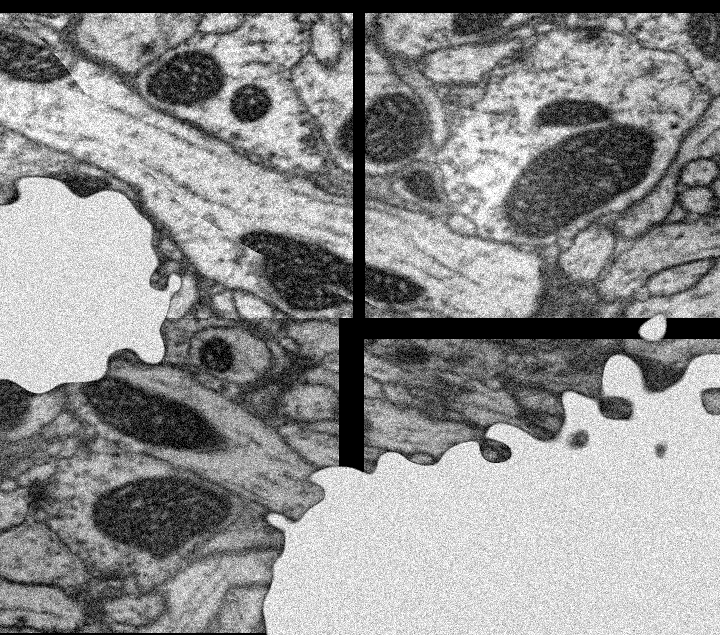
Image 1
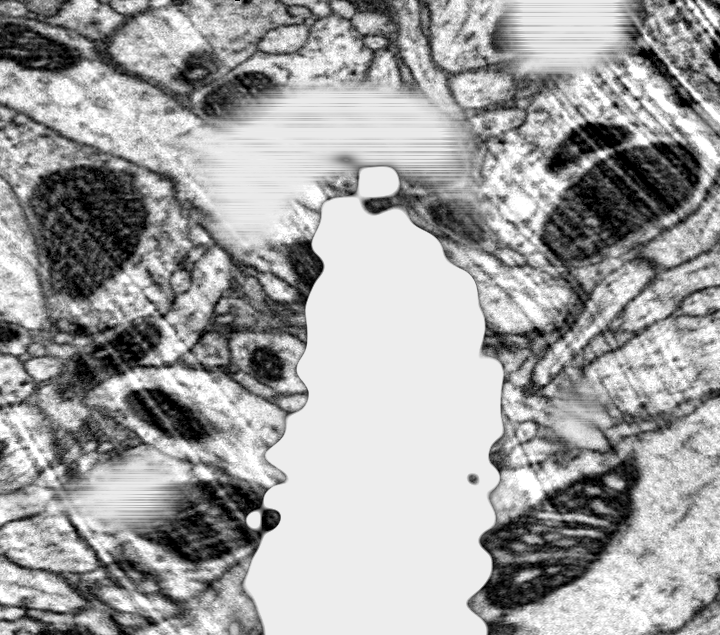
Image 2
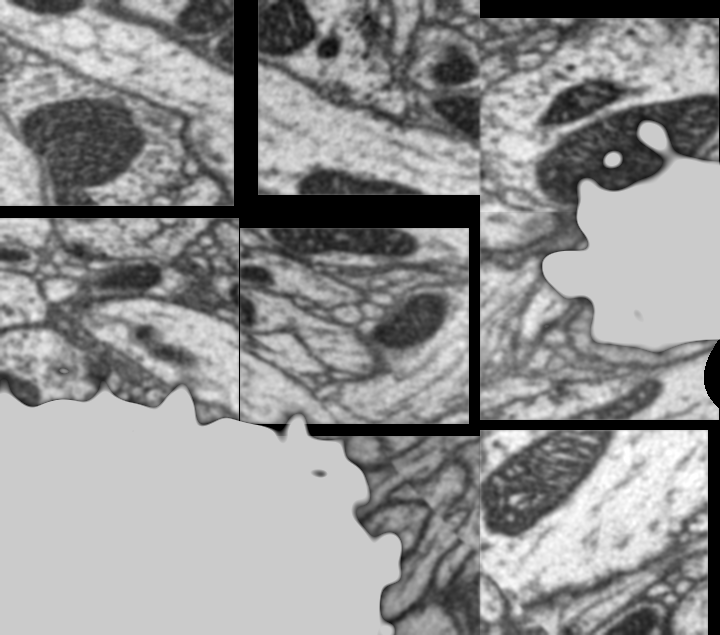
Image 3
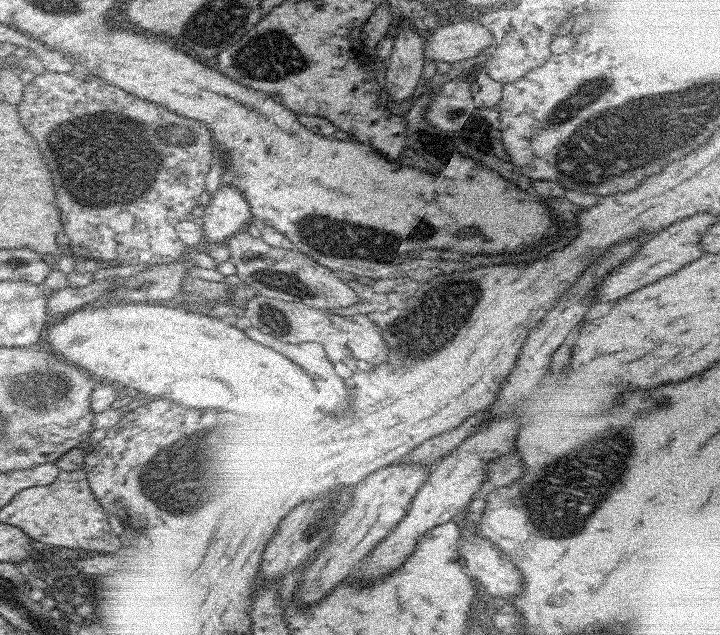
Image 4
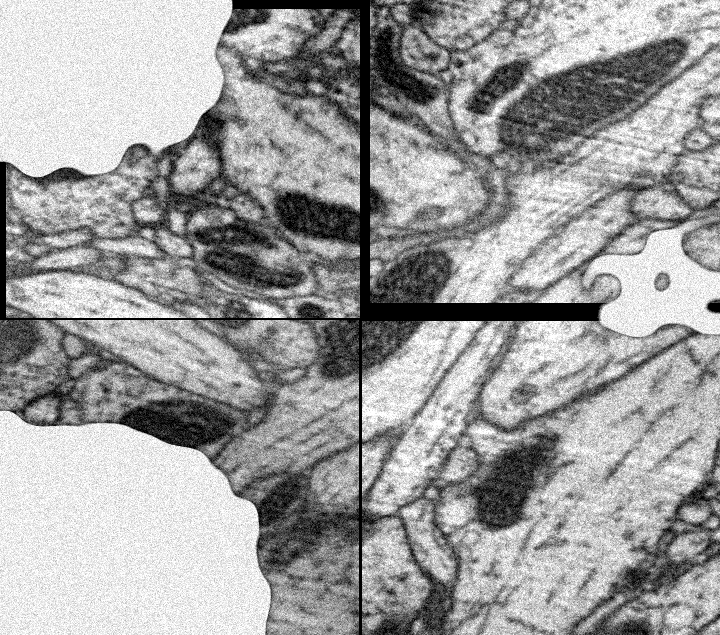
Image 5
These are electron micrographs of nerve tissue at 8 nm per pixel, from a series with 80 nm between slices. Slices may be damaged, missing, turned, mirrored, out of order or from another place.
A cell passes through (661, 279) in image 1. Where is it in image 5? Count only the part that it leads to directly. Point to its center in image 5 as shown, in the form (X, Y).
(661, 202)

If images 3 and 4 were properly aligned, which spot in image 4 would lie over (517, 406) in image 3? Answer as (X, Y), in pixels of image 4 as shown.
(530, 422)

